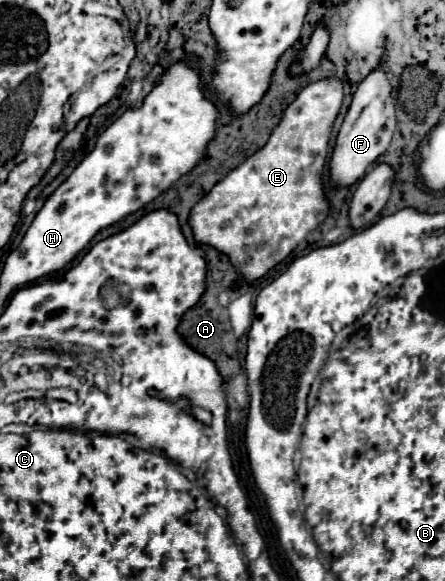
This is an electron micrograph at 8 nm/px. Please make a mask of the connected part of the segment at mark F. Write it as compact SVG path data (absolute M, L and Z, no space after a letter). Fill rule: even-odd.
M384 59L382 65L358 85L358 91L354 93L350 109L338 131L336 145L330 157L330 185L332 187L340 189L340 187L354 185L358 179L364 177L368 167L388 149L392 133L396 129L396 115L394 115L390 93L392 93L392 87L386 79L386 59Z

